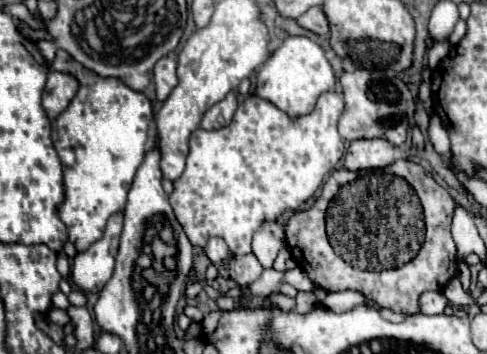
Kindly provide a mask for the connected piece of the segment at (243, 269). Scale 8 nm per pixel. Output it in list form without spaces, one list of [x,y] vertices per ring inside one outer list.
[[[244,254],[244,256],[234,256],[228,262],[228,272],[230,278],[240,284],[240,286],[250,286],[260,274],[262,274],[262,266],[258,262],[258,258],[254,254]]]

